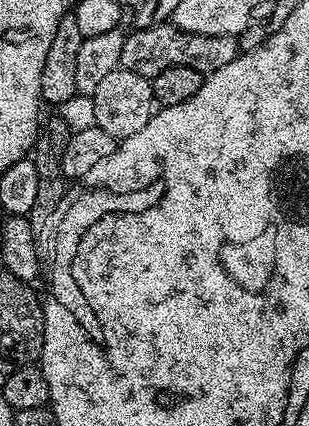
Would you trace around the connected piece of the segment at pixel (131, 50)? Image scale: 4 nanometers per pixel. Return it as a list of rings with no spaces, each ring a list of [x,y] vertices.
[[[172,23],[155,25],[152,29],[134,28],[126,36],[123,43],[123,55],[120,66],[127,71],[135,71],[136,74],[152,78],[159,75],[159,71],[167,71],[167,67],[182,65],[191,67],[203,75],[219,71],[219,67],[227,67],[231,59],[235,59],[239,52],[237,37],[227,35],[195,35],[177,28]]]

